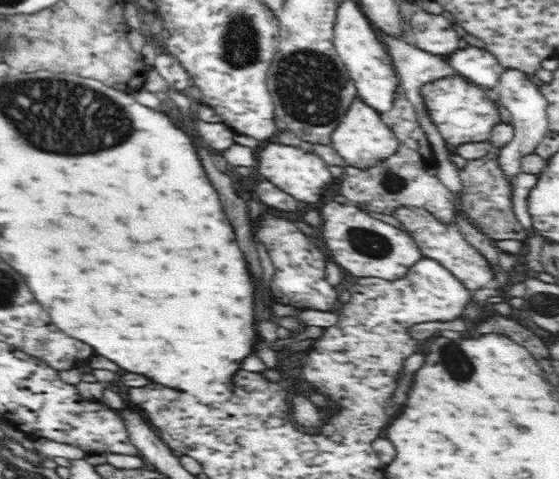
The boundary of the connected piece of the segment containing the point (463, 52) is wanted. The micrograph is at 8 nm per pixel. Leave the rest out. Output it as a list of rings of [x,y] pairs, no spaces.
[[[477,44],[458,48],[446,59],[458,74],[487,89],[494,88],[505,69],[493,53],[477,47]]]

